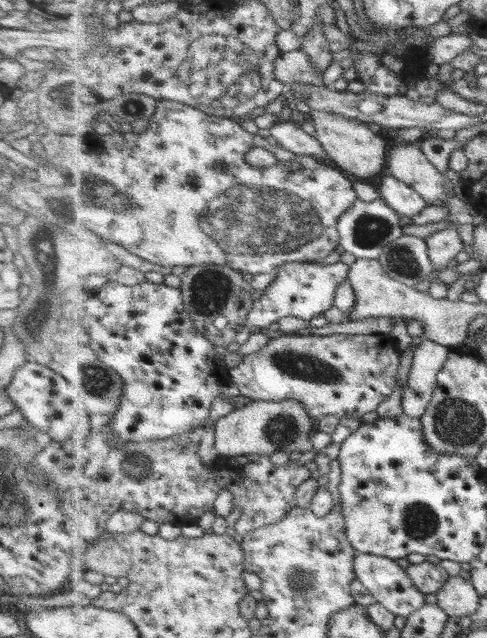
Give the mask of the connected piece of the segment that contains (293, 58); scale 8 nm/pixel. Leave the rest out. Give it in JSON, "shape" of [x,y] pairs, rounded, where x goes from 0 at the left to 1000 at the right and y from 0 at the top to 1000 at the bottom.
{"shape":[[[608,78],[573,85],[569,102],[565,102],[565,119],[589,135],[602,132],[655,132],[661,114],[655,114],[643,102],[628,80]]]}

